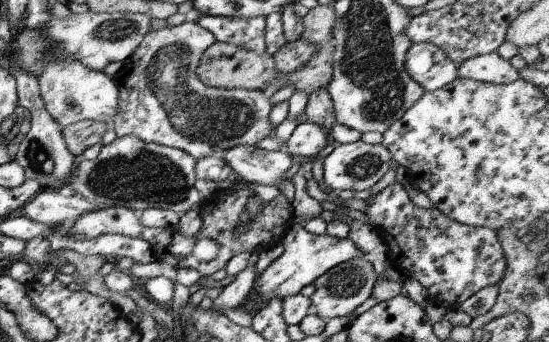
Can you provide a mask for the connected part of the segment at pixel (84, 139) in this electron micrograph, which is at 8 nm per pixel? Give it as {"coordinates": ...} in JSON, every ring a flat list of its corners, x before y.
{"coordinates":[[84,120,64,126,61,128,61,134,68,151,73,156,78,157,86,147,100,142,100,137,108,129,109,126,104,122]]}

